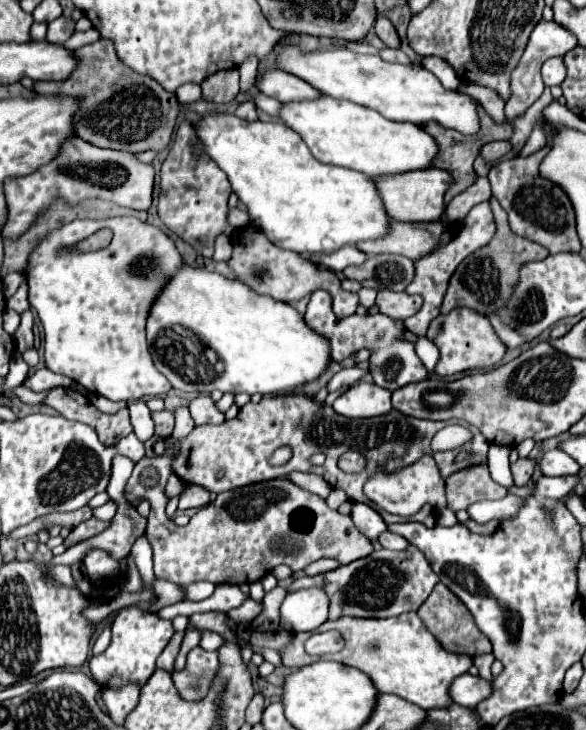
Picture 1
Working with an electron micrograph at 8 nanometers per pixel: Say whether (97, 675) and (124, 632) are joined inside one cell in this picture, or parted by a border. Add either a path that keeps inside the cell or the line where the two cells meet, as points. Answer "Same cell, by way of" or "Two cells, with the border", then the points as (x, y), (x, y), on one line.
Same cell, by way of (113, 663)

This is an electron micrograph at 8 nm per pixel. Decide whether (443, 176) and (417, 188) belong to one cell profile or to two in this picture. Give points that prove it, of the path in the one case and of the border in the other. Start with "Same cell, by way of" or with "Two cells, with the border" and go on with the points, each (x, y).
Same cell, by way of (437, 181), (423, 185)

